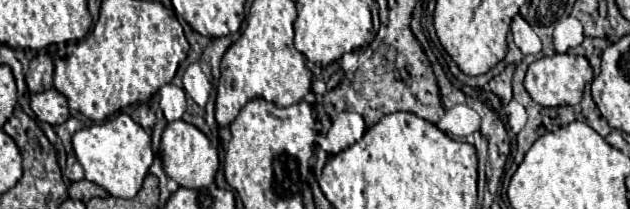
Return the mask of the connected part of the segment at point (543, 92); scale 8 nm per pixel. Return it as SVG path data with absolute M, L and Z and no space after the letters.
M555 53L529 65L525 75L525 89L535 103L543 107L561 107L561 105L577 105L589 81L593 81L593 69L585 57Z

